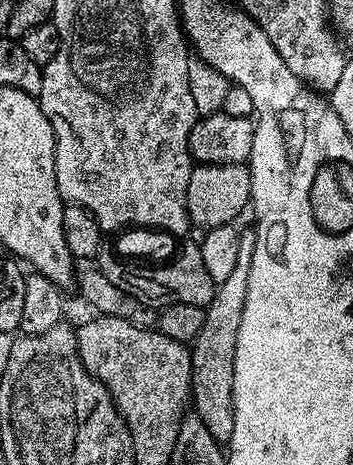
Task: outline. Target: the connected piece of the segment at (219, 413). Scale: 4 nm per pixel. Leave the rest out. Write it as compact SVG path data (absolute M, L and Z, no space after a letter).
M243 229L239 236L239 255L236 268L228 278L217 283L214 299L205 307L206 319L200 336L192 343L192 410L212 432L219 444L229 443L234 431L234 405L232 404L232 380L236 364L236 335L240 333L240 316L244 316L244 300L248 296L248 272L252 268L252 252L256 252L256 236L253 229Z

